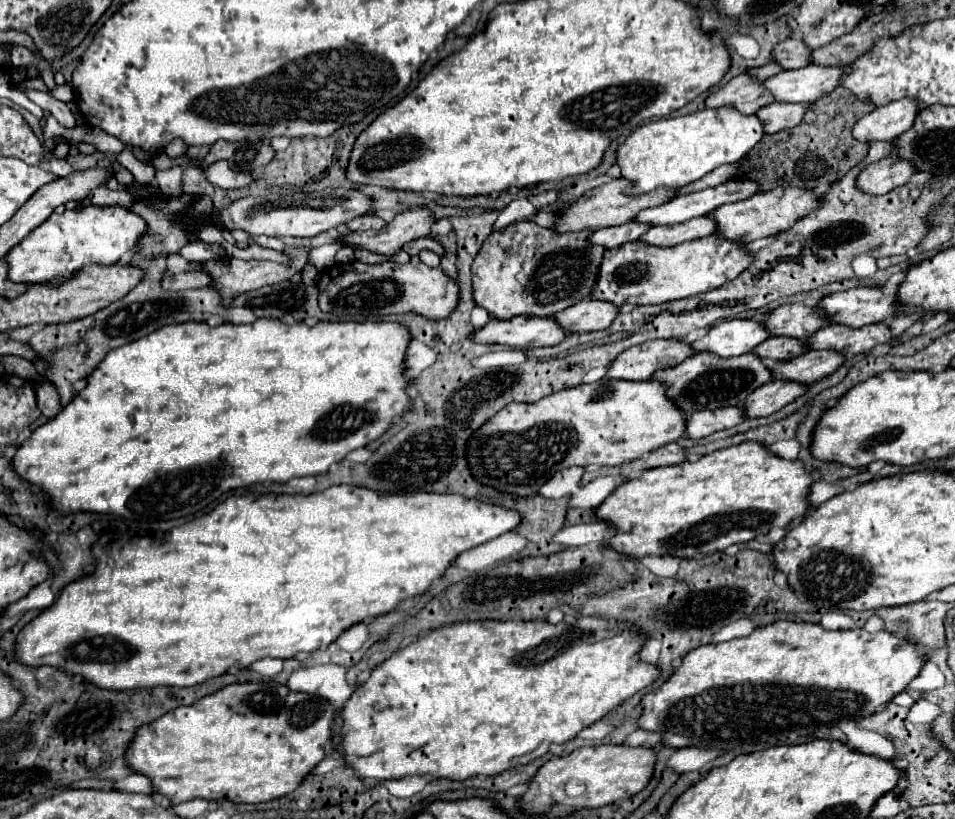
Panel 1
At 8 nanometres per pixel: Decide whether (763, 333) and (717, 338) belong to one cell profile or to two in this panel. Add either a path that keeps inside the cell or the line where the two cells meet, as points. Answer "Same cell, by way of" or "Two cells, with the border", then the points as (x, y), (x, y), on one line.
Same cell, by way of (720, 343)

